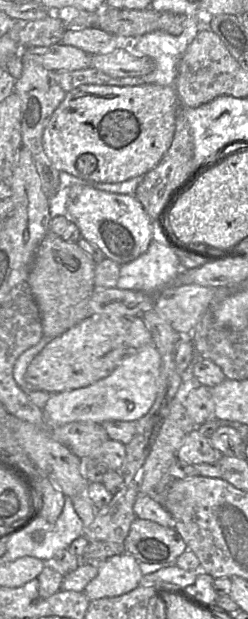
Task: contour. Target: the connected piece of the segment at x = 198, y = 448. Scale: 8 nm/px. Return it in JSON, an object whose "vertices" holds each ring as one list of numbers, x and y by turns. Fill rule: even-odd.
{"vertices":[[198,429,191,430,183,439,177,450,177,458,189,465,217,461,218,452,212,447,209,438,206,438]]}

